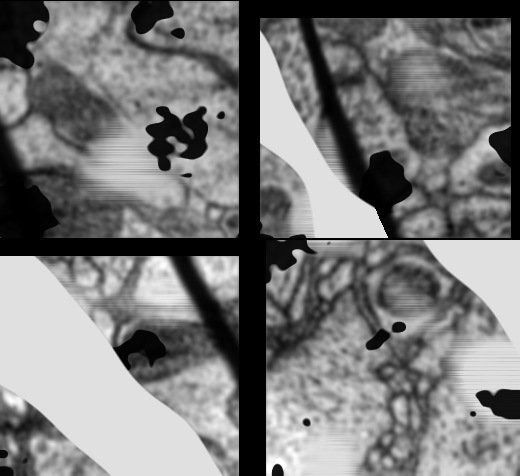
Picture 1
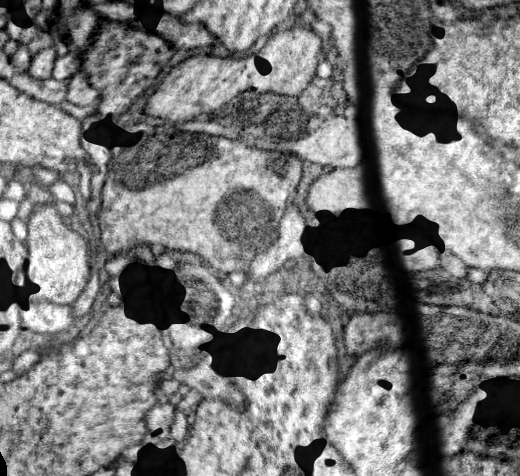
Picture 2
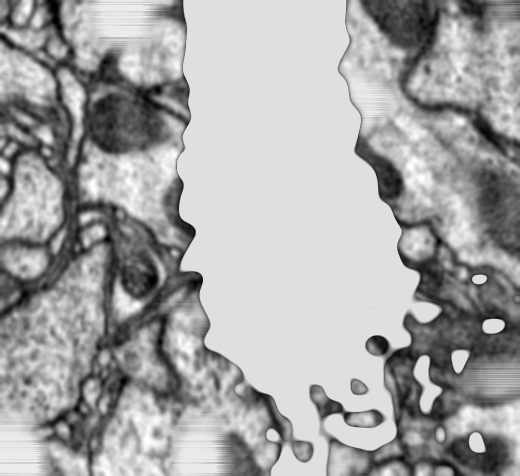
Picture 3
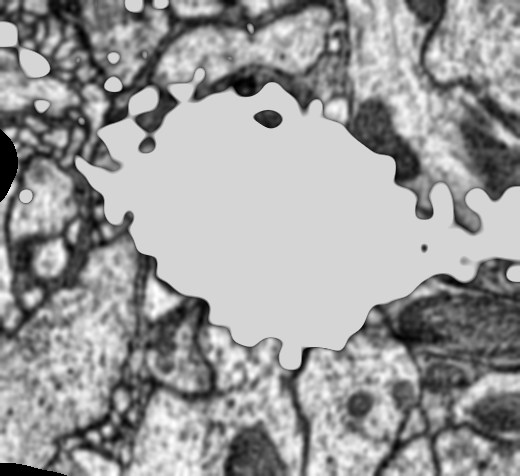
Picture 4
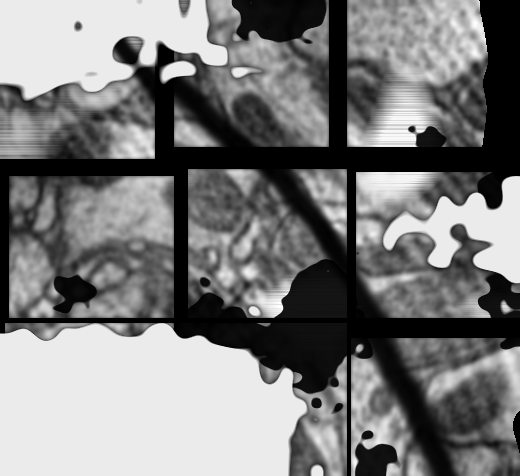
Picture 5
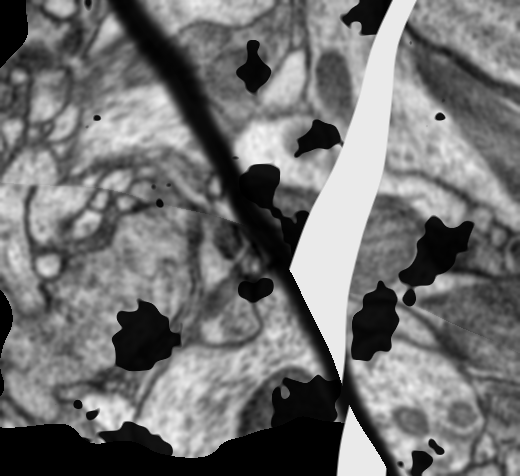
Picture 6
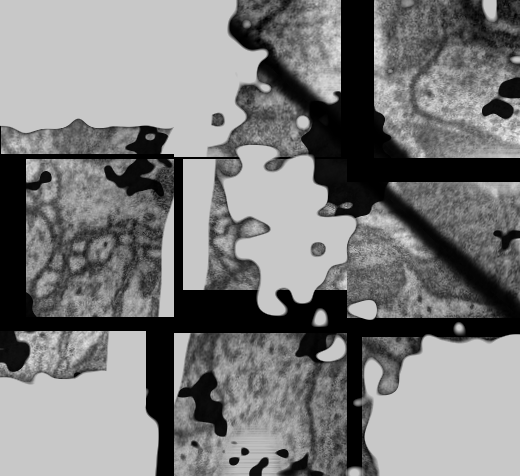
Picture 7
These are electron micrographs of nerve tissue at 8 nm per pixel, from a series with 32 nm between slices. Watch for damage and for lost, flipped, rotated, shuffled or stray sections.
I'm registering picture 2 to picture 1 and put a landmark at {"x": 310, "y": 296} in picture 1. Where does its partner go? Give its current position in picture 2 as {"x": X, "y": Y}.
{"x": 99, "y": 292}

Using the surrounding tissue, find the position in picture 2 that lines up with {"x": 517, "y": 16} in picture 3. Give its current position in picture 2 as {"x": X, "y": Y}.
{"x": 519, "y": 16}

